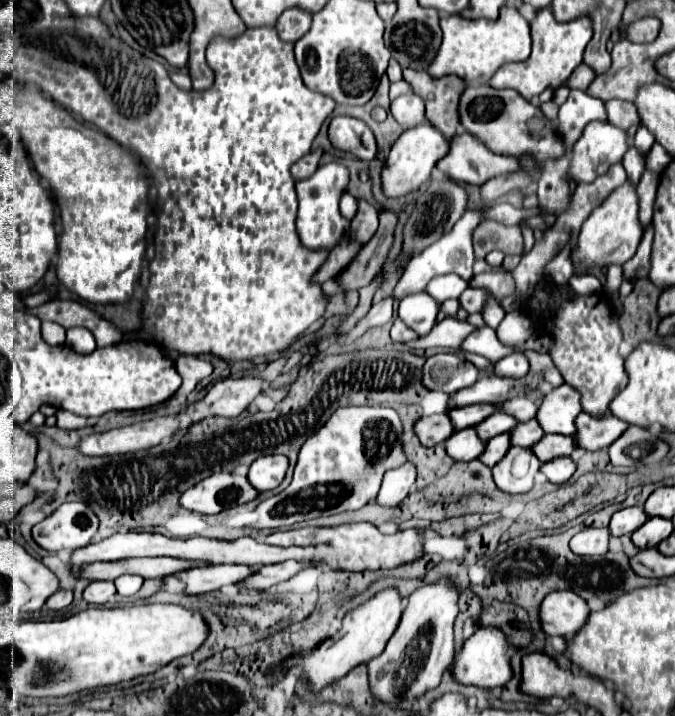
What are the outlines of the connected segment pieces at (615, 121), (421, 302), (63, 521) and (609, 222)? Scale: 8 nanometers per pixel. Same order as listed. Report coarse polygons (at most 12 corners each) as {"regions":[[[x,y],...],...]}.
{"regions":[[[612,99],[606,103],[608,123],[628,131],[640,125],[634,103]],[[424,291],[404,297],[398,317],[420,337],[430,333],[438,303]],[[64,503],[32,527],[46,551],[86,547],[98,517]],[[626,181],[584,221],[574,275],[636,253],[636,187]]]}

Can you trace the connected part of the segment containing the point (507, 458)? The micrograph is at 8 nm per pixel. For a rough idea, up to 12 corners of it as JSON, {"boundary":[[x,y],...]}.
{"boundary":[[510,447],[492,467],[498,489],[532,489],[540,461],[530,449]]}

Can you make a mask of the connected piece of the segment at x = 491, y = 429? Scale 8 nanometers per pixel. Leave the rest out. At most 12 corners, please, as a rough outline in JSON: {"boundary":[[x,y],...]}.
{"boundary":[[502,411],[474,425],[476,435],[488,441],[508,433],[518,421]]}

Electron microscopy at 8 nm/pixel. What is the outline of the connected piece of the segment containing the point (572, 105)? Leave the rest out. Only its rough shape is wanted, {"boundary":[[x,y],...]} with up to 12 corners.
{"boundary":[[572,89],[558,111],[568,153],[584,127],[606,121],[604,101]]}

